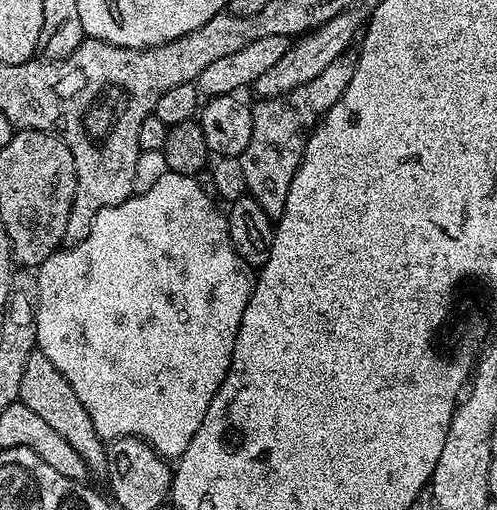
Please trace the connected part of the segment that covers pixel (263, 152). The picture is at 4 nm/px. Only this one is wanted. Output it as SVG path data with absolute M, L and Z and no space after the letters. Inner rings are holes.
M343 57L332 61L320 77L305 83L279 99L258 99L250 112L252 119L252 141L240 157L244 169L244 181L249 198L254 199L271 221L276 221L284 213L284 201L288 201L288 189L292 177L296 177L298 166L310 132L318 126L323 115L340 101L348 81L352 81L354 63Z

